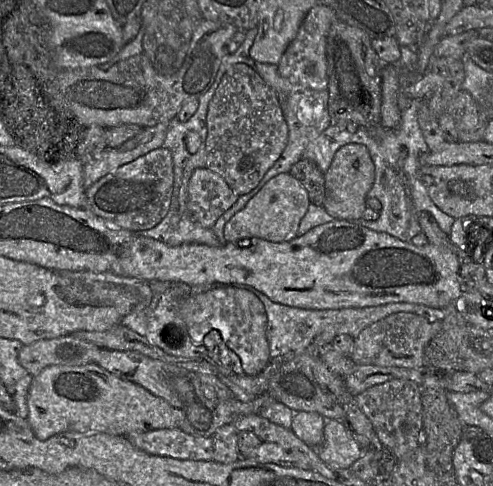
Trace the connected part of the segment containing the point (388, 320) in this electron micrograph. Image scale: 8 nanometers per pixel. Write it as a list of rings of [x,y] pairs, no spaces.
[[[415,313],[391,314],[367,326],[354,338],[354,346],[349,357],[356,365],[424,368],[424,350],[441,328],[441,321],[431,321]]]

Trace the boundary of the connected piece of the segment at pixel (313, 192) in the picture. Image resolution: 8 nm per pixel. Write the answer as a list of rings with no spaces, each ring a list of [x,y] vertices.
[[[307,159],[296,162],[290,169],[295,177],[307,190],[309,200],[316,206],[323,206],[325,199],[325,174],[317,165]]]

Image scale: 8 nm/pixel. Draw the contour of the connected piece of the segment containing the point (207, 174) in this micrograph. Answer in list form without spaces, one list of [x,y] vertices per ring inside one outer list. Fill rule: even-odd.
[[[199,168],[188,182],[187,209],[193,221],[211,229],[239,197],[222,177],[207,168]]]

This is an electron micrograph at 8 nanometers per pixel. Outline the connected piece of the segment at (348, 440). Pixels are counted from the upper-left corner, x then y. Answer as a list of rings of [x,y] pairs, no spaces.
[[[333,419],[325,421],[322,444],[312,448],[323,462],[343,469],[349,469],[364,453],[343,422]]]

